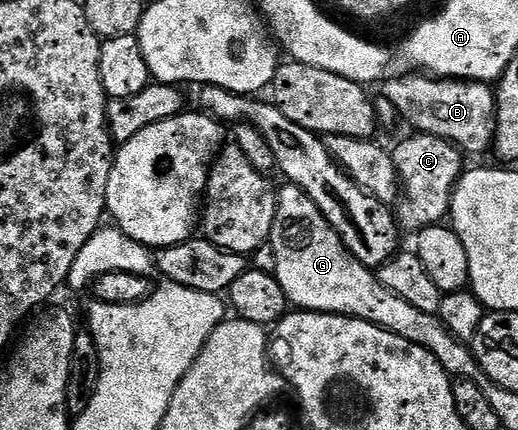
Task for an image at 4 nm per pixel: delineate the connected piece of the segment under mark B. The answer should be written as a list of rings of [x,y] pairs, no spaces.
[[[398,75],[395,81],[390,80],[381,82],[381,96],[392,103],[397,116],[406,120],[411,130],[451,141],[466,155],[493,146],[496,93],[487,82],[435,79],[430,75]]]

